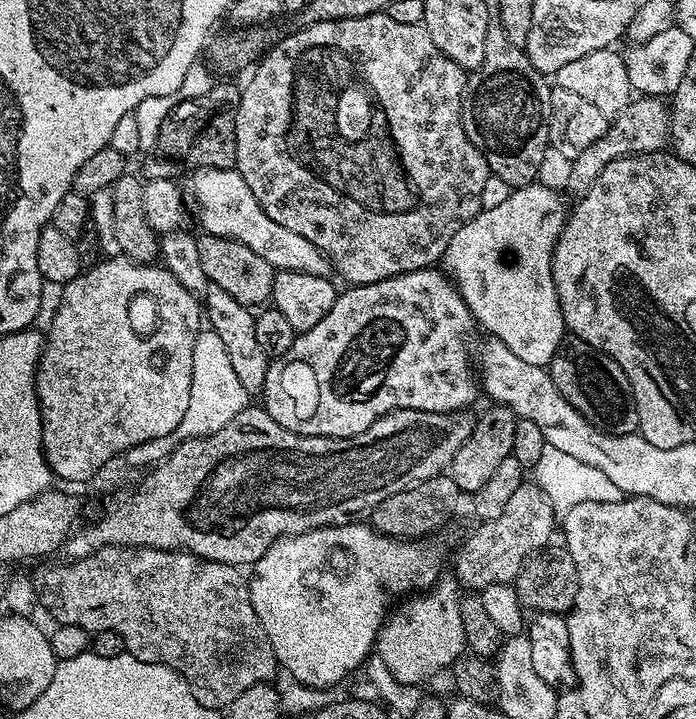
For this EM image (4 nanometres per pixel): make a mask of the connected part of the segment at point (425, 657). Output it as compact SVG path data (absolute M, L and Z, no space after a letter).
M441 579L431 590L405 599L401 603L405 604L385 619L376 636L375 655L386 662L386 670L390 670L398 682L423 685L423 680L438 675L443 668L444 671L451 669L455 661L465 655L460 596L457 585L448 580Z

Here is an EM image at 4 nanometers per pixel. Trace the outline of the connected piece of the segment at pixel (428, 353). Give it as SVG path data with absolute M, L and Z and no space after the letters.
M429 266L406 274L398 274L394 278L386 278L382 282L345 287L345 292L343 289L337 295L334 306L330 306L330 314L326 314L326 318L318 322L318 326L310 326L310 330L299 333L290 350L286 350L286 354L275 357L269 363L262 393L262 406L270 414L270 418L274 418L278 426L303 436L350 438L354 434L362 434L366 426L399 408L427 412L459 412L472 406L468 404L475 402L476 392L478 396L478 376L474 371L473 361L472 364L468 361L468 348L464 345L464 339L471 334L472 328L474 329L474 321L456 285L449 281L443 271L435 272L436 270L435 267Z

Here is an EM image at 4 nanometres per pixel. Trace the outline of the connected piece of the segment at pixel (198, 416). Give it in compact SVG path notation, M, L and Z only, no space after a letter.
M201 330L196 336L192 351L192 381L190 382L189 405L182 422L178 422L174 436L177 441L209 436L234 414L238 414L249 403L250 397L242 390L242 382L238 382L238 374L234 374L234 366L230 366L230 358L226 354L226 346L222 346L222 338L210 330Z

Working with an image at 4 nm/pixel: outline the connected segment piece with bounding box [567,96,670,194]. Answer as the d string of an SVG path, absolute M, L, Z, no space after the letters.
M640 96L633 99L616 117L609 123L606 134L598 138L598 142L590 142L578 158L574 158L568 167L568 188L575 194L583 194L606 168L606 166L622 156L635 156L646 152L661 151L670 140L670 108L661 97Z

